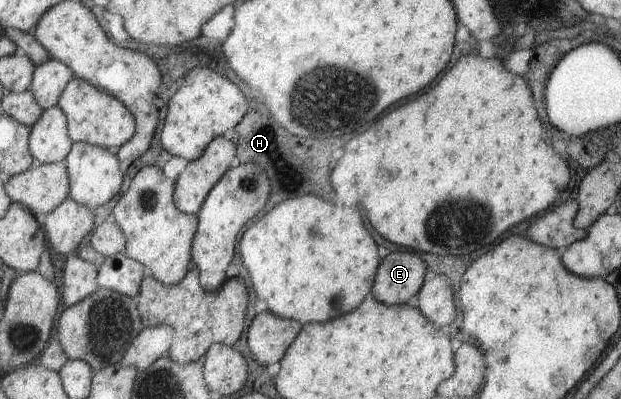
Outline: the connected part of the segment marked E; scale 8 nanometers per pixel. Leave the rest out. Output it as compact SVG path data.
M408 251L388 252L379 261L370 293L386 305L405 304L424 283L425 263Z

